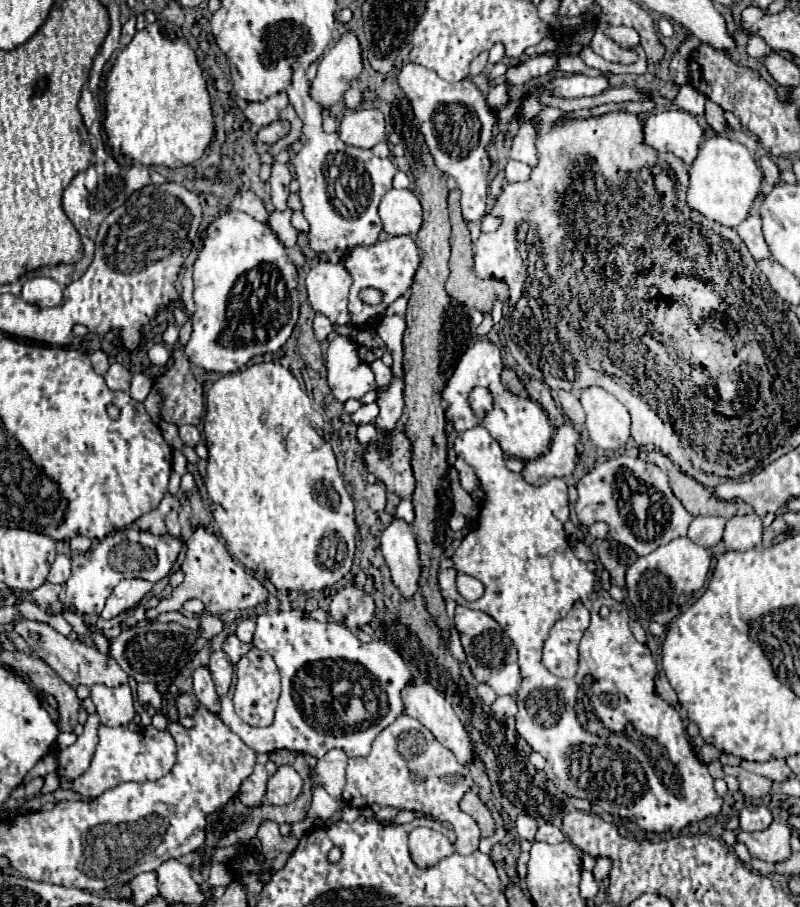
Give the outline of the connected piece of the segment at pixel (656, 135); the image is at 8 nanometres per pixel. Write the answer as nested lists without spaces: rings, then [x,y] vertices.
[[[685,110],[653,112],[645,120],[645,142],[659,152],[671,152],[685,164],[693,164],[703,142],[705,128]]]

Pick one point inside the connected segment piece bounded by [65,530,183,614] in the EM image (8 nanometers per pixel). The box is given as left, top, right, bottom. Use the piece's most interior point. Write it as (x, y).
(121, 555)

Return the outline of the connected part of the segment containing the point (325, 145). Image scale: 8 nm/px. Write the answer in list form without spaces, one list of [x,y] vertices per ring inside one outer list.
[[[295,66],[287,94],[297,116],[303,120],[303,148],[295,154],[291,164],[295,166],[295,178],[301,186],[299,196],[303,214],[311,226],[309,246],[315,252],[331,252],[333,248],[347,250],[357,244],[375,244],[383,230],[377,206],[383,194],[391,190],[397,168],[389,158],[377,158],[371,150],[347,146],[337,132],[323,132],[323,108],[309,96],[305,68]]]

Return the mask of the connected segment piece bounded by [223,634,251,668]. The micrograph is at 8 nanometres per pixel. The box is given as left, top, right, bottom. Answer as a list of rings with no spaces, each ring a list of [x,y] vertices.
[[[229,634],[229,636],[227,636],[227,640],[223,642],[223,652],[231,658],[233,668],[237,666],[239,658],[241,658],[243,654],[247,654],[247,652],[249,652],[249,646],[251,646],[251,644],[243,644],[243,642],[239,642],[235,634]]]

